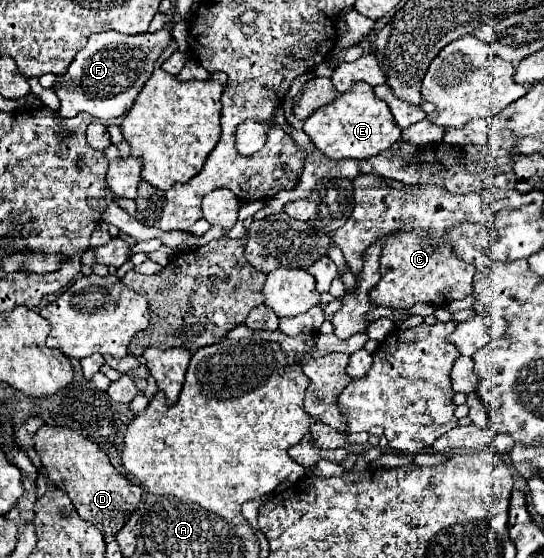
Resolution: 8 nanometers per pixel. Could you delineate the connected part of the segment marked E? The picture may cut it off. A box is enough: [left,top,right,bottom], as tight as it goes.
[303,83,401,161]

